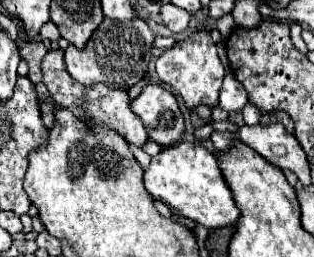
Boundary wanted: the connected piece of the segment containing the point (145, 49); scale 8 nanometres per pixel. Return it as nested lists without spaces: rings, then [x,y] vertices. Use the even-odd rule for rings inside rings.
[[[133,17],[129,21],[103,19],[103,23],[95,29],[93,37],[87,41],[85,49],[69,45],[69,49],[65,51],[65,65],[69,75],[87,87],[95,83],[105,83],[107,87],[113,89],[129,89],[147,77],[153,41],[155,35],[147,27],[147,23],[139,17]]]

